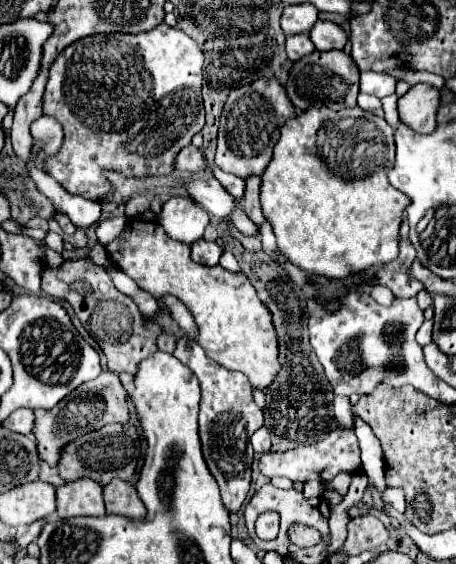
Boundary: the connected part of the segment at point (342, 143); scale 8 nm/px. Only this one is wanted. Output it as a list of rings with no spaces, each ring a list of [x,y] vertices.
[[[358,106],[356,108],[344,108],[338,112],[332,112],[328,108],[308,108],[306,112],[288,120],[288,124],[284,124],[284,128],[282,128],[280,140],[274,146],[274,156],[272,156],[268,168],[264,170],[264,174],[260,176],[262,178],[262,184],[260,184],[262,212],[272,222],[280,252],[292,264],[302,268],[304,272],[326,276],[326,278],[336,278],[336,280],[342,280],[342,278],[356,274],[356,272],[362,272],[362,270],[380,268],[386,262],[394,260],[398,256],[398,230],[400,230],[404,206],[408,206],[408,198],[402,192],[398,192],[396,188],[392,188],[388,178],[386,178],[386,172],[388,172],[388,168],[392,168],[392,164],[394,164],[394,130],[388,126],[388,122],[384,118],[378,118],[376,114],[366,112]]]

